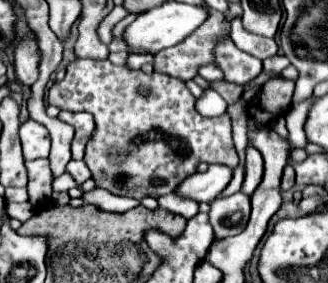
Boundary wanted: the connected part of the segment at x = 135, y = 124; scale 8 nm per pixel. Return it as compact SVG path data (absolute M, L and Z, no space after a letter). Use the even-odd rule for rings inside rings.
M75 60L67 66L67 74L61 82L55 82L47 92L47 102L61 100L61 108L71 112L91 112L95 116L95 132L91 134L85 146L85 164L89 166L93 180L99 188L105 188L119 196L145 198L145 196L165 196L177 190L183 178L197 172L199 162L207 164L225 164L235 168L239 164L239 156L231 138L231 118L229 114L217 118L203 118L195 110L195 98L185 86L183 80L153 72L145 74L141 70L131 70L127 66L115 66L111 60L95 62L95 60ZM137 86L151 86L149 96L141 96Z

